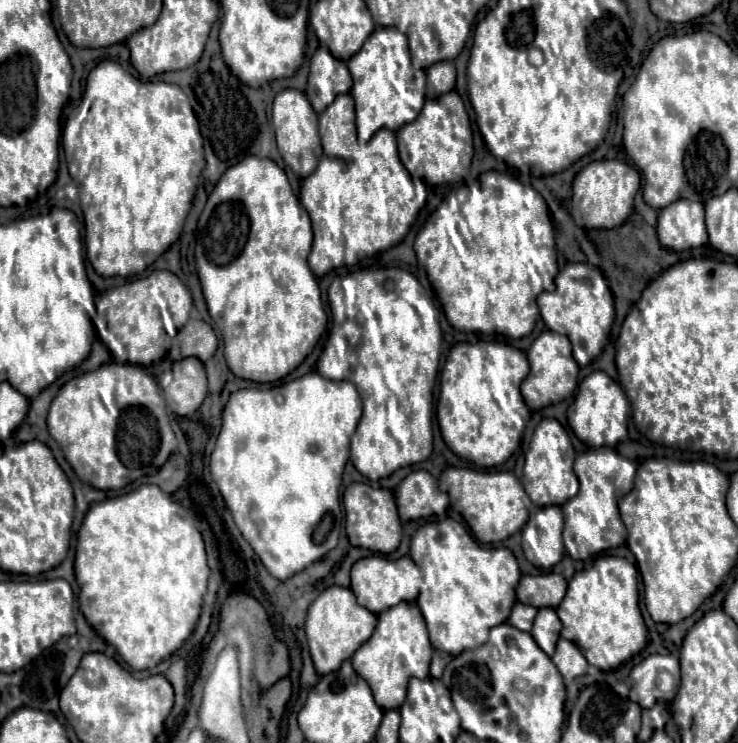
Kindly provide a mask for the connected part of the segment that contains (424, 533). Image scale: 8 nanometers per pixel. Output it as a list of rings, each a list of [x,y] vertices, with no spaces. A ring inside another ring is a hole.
[[[433,521],[421,525],[411,539],[411,559],[423,571],[425,587],[417,605],[427,621],[431,645],[449,655],[475,651],[489,639],[489,629],[507,621],[515,603],[519,567],[505,547],[485,547],[467,529],[453,521]]]

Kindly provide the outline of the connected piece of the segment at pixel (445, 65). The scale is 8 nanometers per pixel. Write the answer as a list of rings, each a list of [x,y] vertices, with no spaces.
[[[451,61],[435,63],[427,69],[427,97],[435,99],[455,89],[455,65]]]

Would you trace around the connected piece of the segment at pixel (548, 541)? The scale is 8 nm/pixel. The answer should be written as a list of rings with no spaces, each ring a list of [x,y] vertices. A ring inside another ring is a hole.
[[[543,507],[537,509],[526,523],[522,549],[526,559],[535,567],[551,569],[561,561],[565,547],[561,539],[563,531],[563,513],[559,507]]]

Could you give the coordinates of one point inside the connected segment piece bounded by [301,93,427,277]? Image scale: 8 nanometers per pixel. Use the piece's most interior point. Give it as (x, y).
(361, 200)

